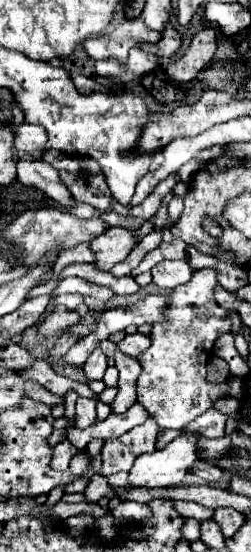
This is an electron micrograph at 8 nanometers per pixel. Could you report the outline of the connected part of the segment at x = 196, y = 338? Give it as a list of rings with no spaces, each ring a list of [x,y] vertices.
[[[201,269],[201,271],[193,273],[189,283],[173,289],[167,297],[165,321],[153,325],[153,329],[149,333],[151,345],[145,349],[145,353],[141,353],[141,357],[137,357],[137,361],[143,367],[143,371],[137,379],[137,395],[139,395],[137,401],[149,411],[149,415],[157,421],[157,425],[161,429],[183,429],[189,421],[193,421],[195,417],[199,417],[201,413],[211,409],[217,399],[229,397],[231,377],[227,379],[225,385],[213,385],[207,381],[207,371],[205,371],[207,359],[213,351],[213,343],[217,341],[217,337],[231,331],[229,311],[219,307],[213,299],[213,285],[215,283],[217,283],[217,273],[211,269]]]

